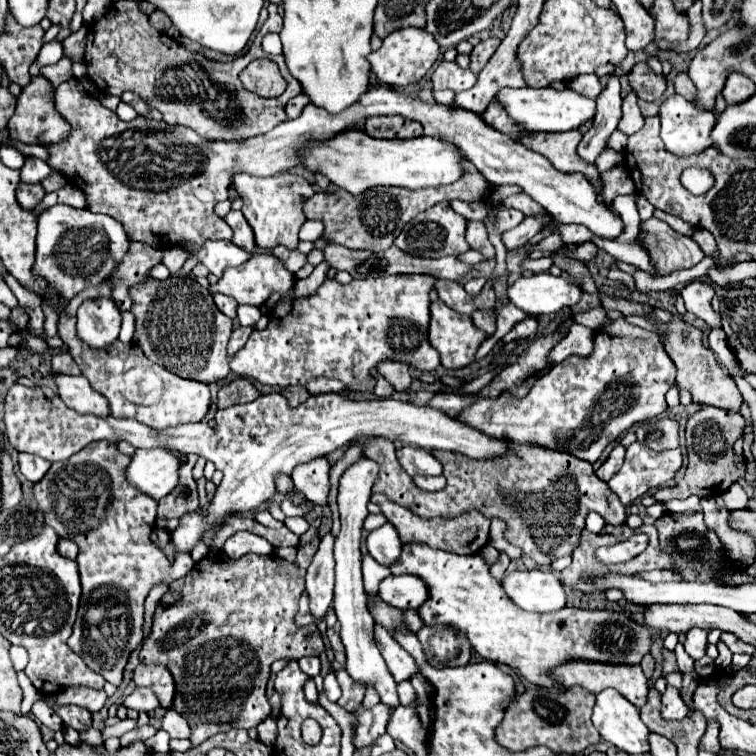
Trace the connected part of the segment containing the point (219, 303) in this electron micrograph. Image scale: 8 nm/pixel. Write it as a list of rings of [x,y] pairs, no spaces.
[[[212,293],[212,297],[214,297],[216,307],[218,307],[224,315],[228,315],[230,319],[236,317],[236,307],[238,307],[238,303],[236,303],[232,297],[226,297],[226,295],[222,295],[222,293]]]

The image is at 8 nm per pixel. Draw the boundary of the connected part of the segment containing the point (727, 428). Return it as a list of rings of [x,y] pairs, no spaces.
[[[702,405],[694,415],[690,415],[686,423],[686,449],[688,449],[688,469],[684,473],[684,479],[676,483],[674,487],[664,487],[654,493],[658,501],[670,501],[670,499],[686,499],[690,495],[698,497],[718,497],[724,493],[734,481],[744,477],[744,463],[738,465],[732,443],[742,435],[744,429],[744,417],[740,413],[726,413],[724,409]]]

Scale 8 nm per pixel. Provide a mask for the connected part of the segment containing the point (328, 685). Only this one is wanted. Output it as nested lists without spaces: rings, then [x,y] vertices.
[[[328,673],[328,675],[324,677],[324,691],[326,691],[326,695],[328,695],[330,701],[338,701],[338,699],[340,699],[342,689],[340,689],[334,673]]]

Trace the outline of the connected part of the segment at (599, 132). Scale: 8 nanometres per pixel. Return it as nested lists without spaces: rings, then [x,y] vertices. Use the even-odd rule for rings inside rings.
[[[612,75],[600,97],[596,99],[596,115],[592,119],[590,129],[584,133],[578,155],[586,163],[594,163],[596,157],[608,147],[610,135],[616,131],[622,117],[622,97],[620,97],[620,83],[618,77]]]

